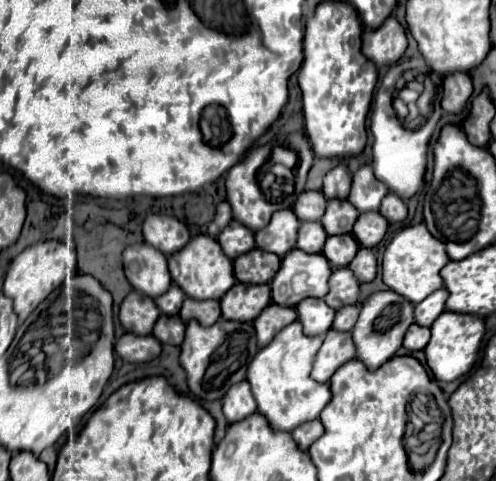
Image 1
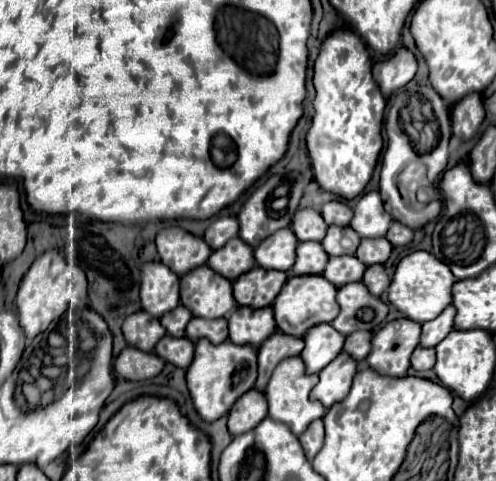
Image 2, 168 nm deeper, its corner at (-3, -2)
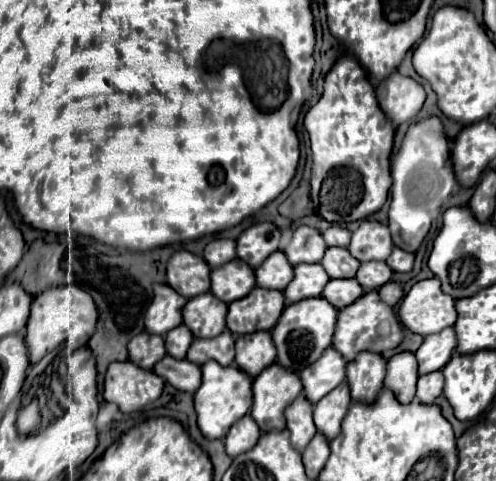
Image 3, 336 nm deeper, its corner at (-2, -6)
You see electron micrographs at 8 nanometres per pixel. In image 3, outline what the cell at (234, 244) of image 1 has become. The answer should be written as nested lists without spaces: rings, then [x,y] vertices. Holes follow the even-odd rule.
[[[239,257],[211,271],[211,293],[223,299],[225,303],[241,299],[253,287],[255,287],[255,273]]]

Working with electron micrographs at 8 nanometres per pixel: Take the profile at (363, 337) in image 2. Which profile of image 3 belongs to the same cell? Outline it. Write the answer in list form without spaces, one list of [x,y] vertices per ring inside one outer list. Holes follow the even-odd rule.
[[[361,351],[347,363],[347,383],[355,401],[371,401],[383,387],[385,359],[379,353]]]

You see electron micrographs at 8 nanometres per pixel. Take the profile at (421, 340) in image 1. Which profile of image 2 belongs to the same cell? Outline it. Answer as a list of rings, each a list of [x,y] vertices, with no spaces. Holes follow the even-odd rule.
[[[416,347],[412,355],[412,367],[416,371],[428,371],[428,369],[434,369],[434,365],[436,365],[436,353],[432,349]]]

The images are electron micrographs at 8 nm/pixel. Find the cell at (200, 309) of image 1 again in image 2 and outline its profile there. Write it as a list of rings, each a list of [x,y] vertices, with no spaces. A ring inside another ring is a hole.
[[[194,317],[186,327],[186,337],[194,343],[198,339],[208,339],[210,343],[224,343],[228,339],[228,323],[226,319]]]

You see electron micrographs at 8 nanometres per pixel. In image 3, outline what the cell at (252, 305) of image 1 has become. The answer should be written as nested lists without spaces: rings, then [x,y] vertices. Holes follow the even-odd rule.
[[[255,331],[239,335],[235,341],[235,365],[255,377],[263,367],[277,359],[275,343],[269,331]]]

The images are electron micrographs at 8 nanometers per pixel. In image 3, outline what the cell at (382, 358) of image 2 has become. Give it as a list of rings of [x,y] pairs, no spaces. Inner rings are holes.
[[[397,351],[387,359],[385,387],[389,387],[401,403],[409,403],[415,399],[415,383],[417,383],[417,361],[411,351]]]

